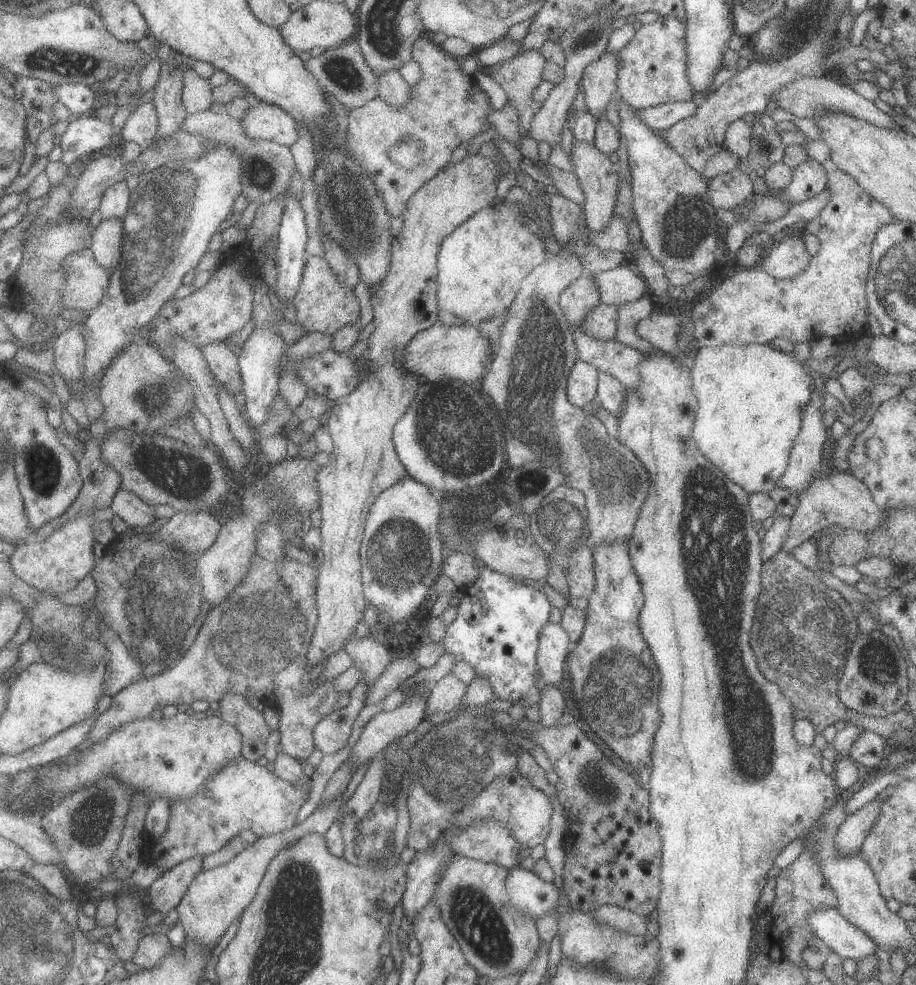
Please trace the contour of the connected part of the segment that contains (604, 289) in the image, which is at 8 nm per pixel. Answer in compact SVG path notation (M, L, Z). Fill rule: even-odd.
M615 266L593 275L599 291L600 302L618 307L638 301L647 292L645 280L633 266Z

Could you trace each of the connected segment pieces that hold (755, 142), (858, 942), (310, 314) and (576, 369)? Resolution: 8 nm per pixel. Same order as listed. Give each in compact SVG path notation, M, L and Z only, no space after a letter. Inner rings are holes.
M755 114L751 125L750 145L744 162L750 169L767 168L773 163L781 162L785 152L785 145L781 143L777 132L767 132L759 123L758 117L759 114Z
M836 908L815 909L808 916L807 922L814 936L822 940L841 959L852 958L856 961L871 955L876 956L878 944L871 940L871 937L867 936L860 928L845 920Z
M308 256L306 267L304 270L304 279L300 291L293 299L297 308L297 320L305 326L309 327L313 332L317 333L333 333L348 324L358 323L361 320L361 304L357 300L357 296L351 289L346 289L340 282L334 270L331 268L330 262L326 257Z
M577 358L566 380L567 400L577 408L587 407L589 402L595 400L598 383L598 370Z

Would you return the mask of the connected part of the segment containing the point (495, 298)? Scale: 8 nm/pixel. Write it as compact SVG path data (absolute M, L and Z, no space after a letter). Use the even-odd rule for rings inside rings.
M495 200L491 205L481 207L465 223L461 223L441 242L437 256L437 301L438 310L444 310L457 316L461 321L476 326L498 314L505 314L520 289L521 281L547 255L543 241L526 227L517 213L500 209Z

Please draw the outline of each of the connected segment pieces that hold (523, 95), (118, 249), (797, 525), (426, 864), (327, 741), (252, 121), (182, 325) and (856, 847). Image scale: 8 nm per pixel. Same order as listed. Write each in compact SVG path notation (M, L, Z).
M523 51L520 55L488 68L490 78L504 90L506 98L516 108L518 133L528 136L535 113L531 92L542 79L545 59L539 51Z
M113 217L105 219L93 231L93 246L91 250L95 258L113 274L121 262L124 249L124 234L126 231L124 219Z
M832 468L825 474L820 470L814 474L814 479L807 488L797 496L798 504L790 516L790 527L787 538L780 550L790 552L793 547L803 541L814 540L822 529L828 525L839 525L846 529L859 532L873 531L879 522L887 519L887 512L880 509L871 500L868 488L857 480L849 471L837 471Z
M436 843L431 851L416 852L407 864L407 890L401 902L402 915L412 924L423 907L427 907L436 889L438 872L451 860L448 843Z
M361 679L351 692L352 701L349 706L324 716L314 728L316 746L324 754L335 754L341 748L345 748L347 740L353 734L357 716L365 708L365 698L367 698L369 688L370 684Z
M259 101L259 104L249 105L246 117L240 120L245 127L247 136L256 141L276 141L281 145L291 146L300 137L299 122L279 105Z
M247 242L241 246L232 248L229 252L222 254L224 259L212 272L212 277L204 287L196 289L191 295L182 299L169 300L162 306L162 310L155 318L155 324L151 325L147 342L155 348L159 348L165 357L171 361L174 355L174 342L177 337L183 337L188 343L193 343L202 349L204 346L214 342L227 341L232 334L243 330L253 318L253 300L255 300L255 284L259 277L259 264L253 250L252 244Z
M875 797L849 813L836 832L836 849L840 855L850 855L860 850L868 830L880 815L880 800Z

